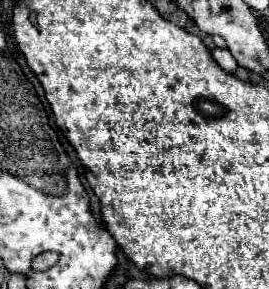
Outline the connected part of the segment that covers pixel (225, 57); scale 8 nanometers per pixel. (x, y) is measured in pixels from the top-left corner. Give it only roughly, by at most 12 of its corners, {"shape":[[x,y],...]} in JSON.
{"shape":[[213,49],[211,55],[221,69],[233,73],[237,61],[229,49]]}

